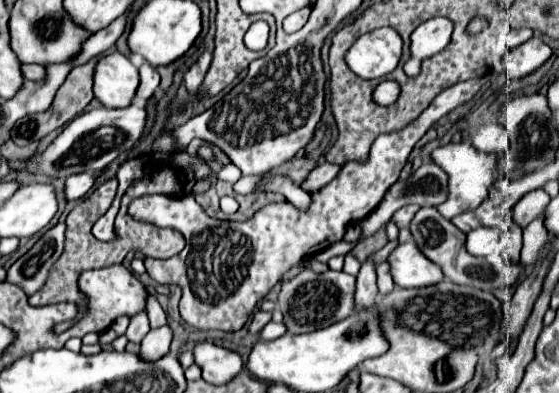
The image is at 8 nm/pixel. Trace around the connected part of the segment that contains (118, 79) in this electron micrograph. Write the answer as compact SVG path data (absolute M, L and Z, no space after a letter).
M109 53L95 65L93 93L109 109L127 107L139 87L137 67L121 53Z

